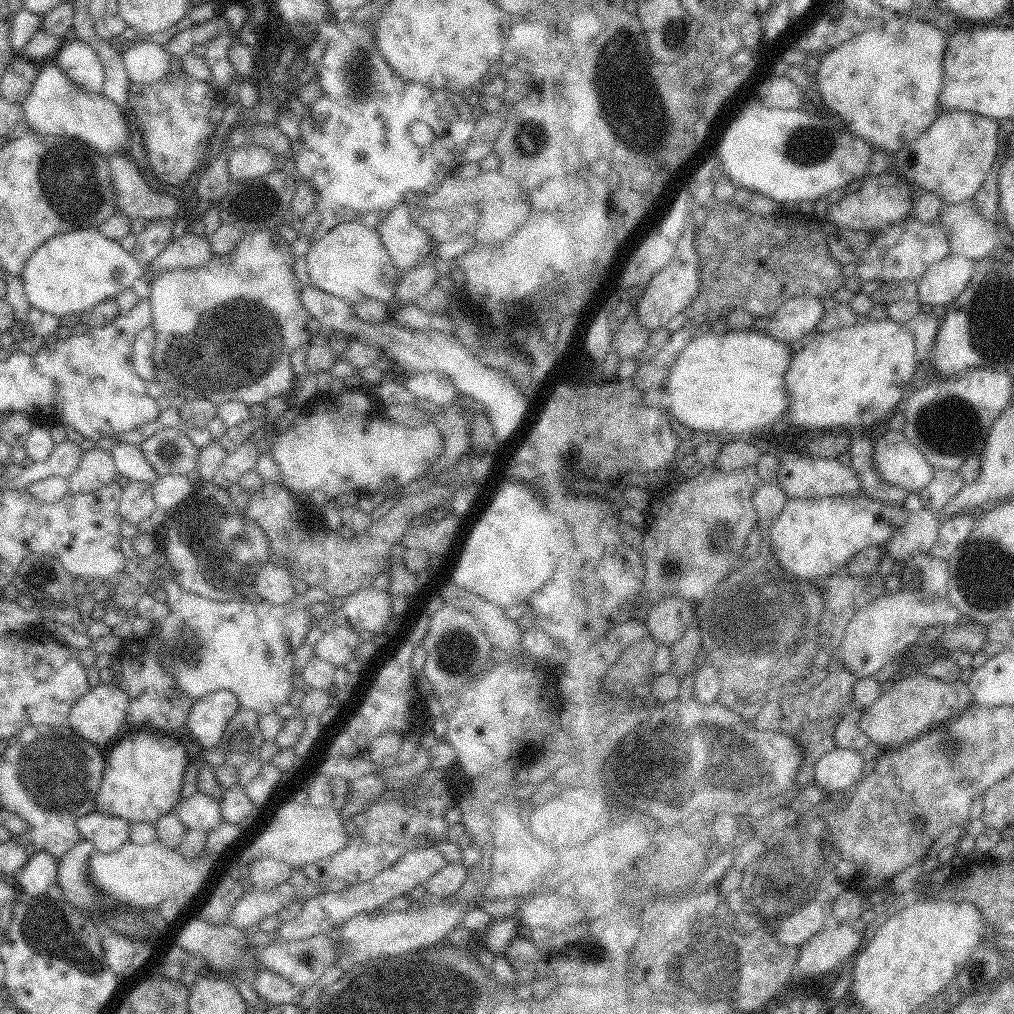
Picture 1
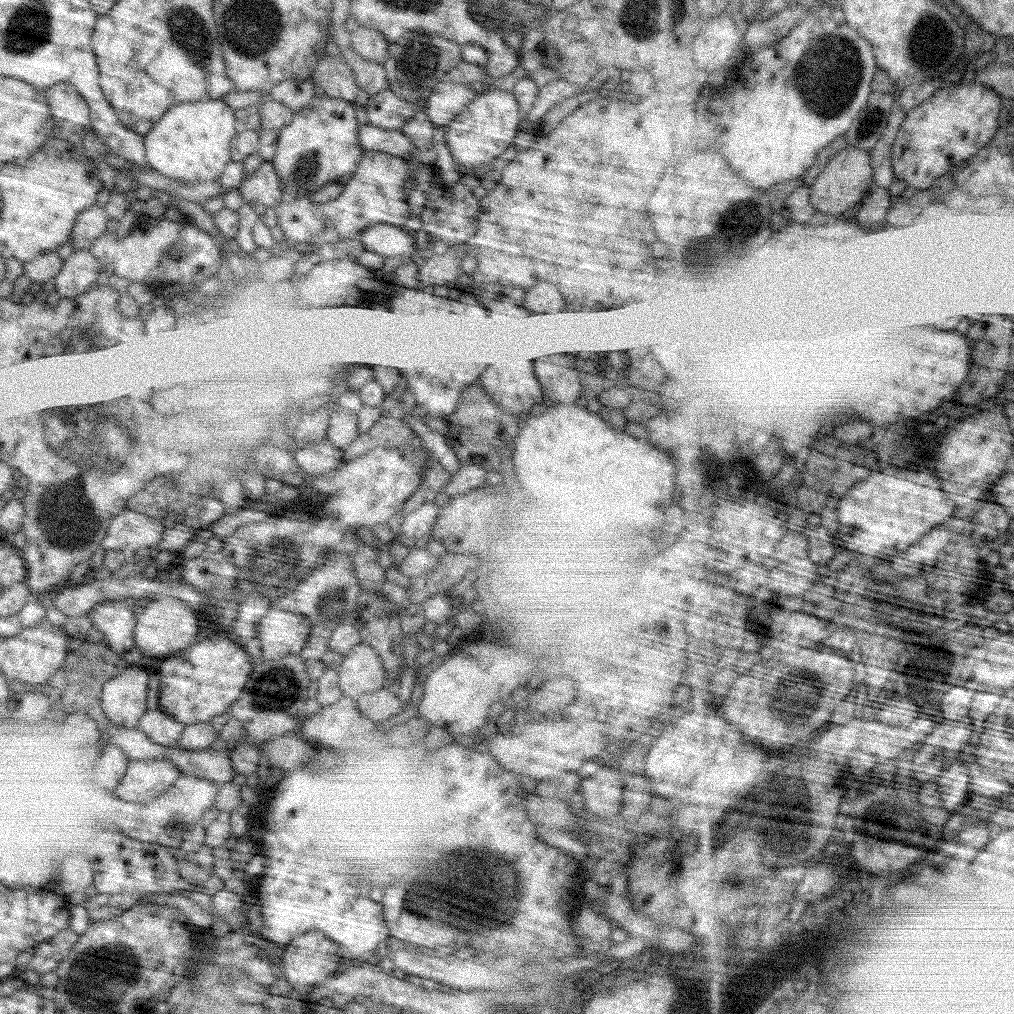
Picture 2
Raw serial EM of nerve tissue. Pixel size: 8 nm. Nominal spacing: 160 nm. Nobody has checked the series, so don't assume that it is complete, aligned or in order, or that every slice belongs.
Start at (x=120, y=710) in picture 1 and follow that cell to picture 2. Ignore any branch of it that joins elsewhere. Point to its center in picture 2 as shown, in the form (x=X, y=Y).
(x=163, y=627)

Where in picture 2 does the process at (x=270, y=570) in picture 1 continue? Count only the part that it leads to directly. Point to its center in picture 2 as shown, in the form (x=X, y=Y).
(x=316, y=459)

